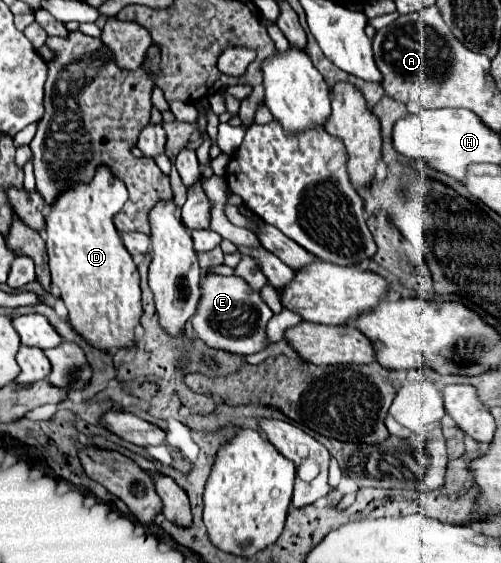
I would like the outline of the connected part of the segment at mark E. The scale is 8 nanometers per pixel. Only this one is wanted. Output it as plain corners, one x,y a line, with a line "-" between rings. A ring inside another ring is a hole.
207,275
201,279
201,301
193,315
193,329
209,347
225,349
231,353
251,355
267,347
267,323
273,317
269,305
261,299
259,291
251,291
237,275

